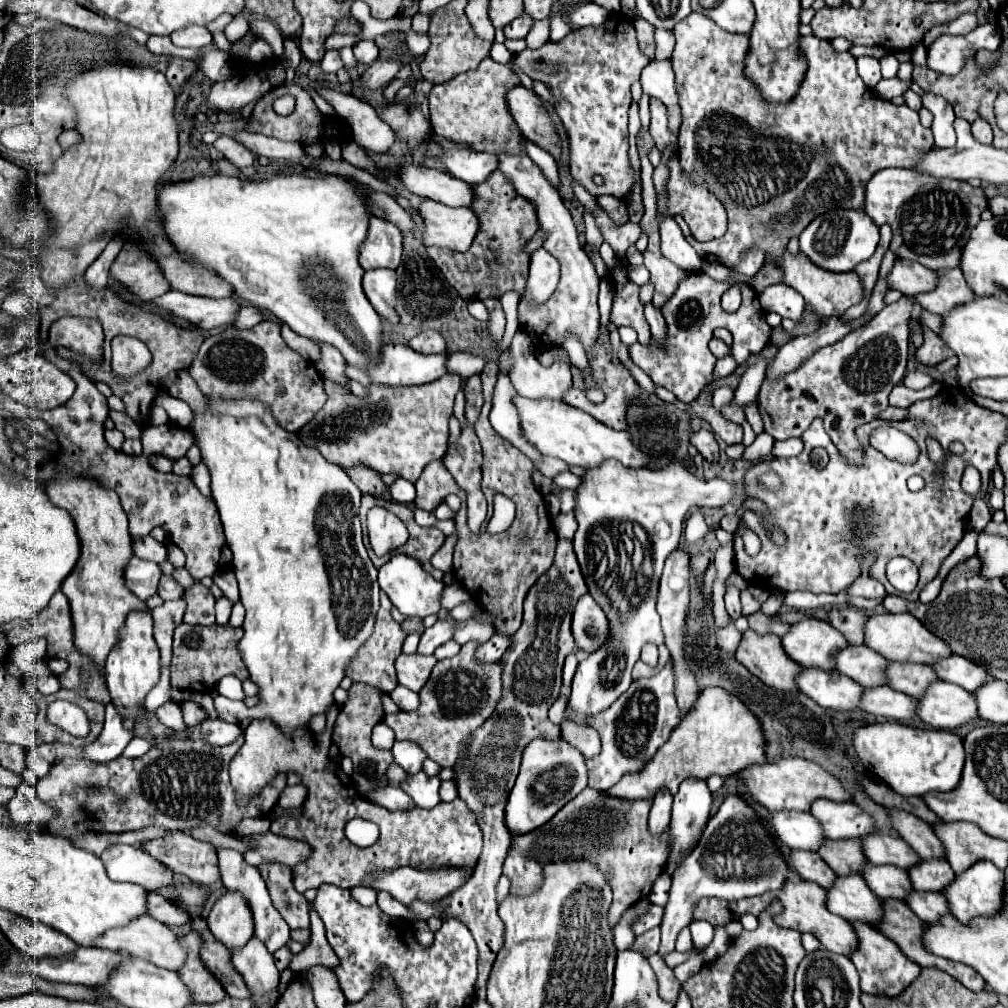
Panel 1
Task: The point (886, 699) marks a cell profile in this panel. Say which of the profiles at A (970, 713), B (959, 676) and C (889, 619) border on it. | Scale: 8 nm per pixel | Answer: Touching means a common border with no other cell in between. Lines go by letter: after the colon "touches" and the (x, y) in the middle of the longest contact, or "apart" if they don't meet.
A: touches (915, 707)
B: apart
C: apart

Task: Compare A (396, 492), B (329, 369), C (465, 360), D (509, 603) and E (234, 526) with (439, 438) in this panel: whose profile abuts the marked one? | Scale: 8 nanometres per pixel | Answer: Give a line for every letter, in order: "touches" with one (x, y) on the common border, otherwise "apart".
A: touches (407, 479)
B: touches (336, 383)
C: touches (455, 375)
D: touches (425, 468)
E: touches (319, 451)

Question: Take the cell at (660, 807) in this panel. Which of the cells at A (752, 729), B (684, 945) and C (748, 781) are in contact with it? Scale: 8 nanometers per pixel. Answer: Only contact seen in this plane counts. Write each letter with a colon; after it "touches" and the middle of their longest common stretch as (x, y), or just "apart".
A: touches (661, 790)
B: apart
C: apart

